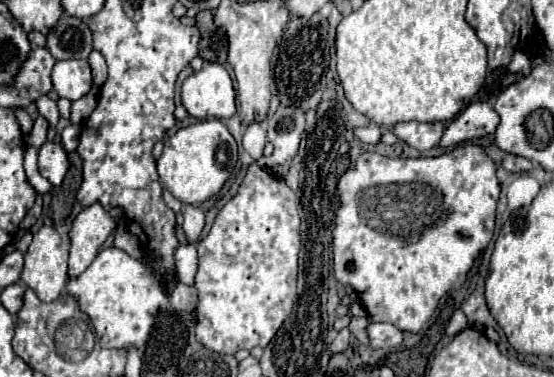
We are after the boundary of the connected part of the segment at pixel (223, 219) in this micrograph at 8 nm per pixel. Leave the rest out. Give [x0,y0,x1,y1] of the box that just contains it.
[196,163,300,355]

